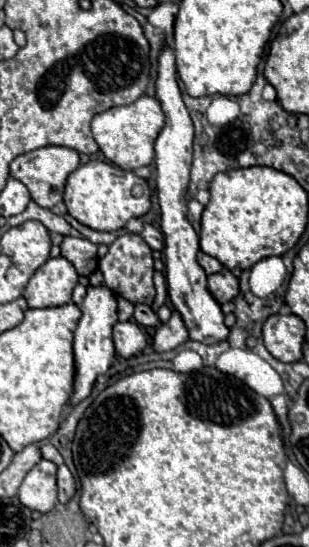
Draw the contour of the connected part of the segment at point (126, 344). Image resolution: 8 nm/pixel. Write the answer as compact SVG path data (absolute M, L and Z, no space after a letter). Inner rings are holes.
M131 320L127 322L117 322L113 326L113 342L115 342L115 350L117 354L121 354L123 358L135 356L137 352L141 352L147 344L145 334L139 330L139 326Z

